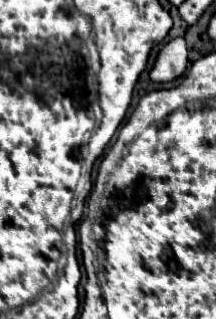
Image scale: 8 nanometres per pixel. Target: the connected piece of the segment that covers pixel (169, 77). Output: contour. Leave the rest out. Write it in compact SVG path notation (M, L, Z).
M175 38L159 50L149 76L153 82L173 82L185 72L185 68L187 68L187 46L183 38Z

